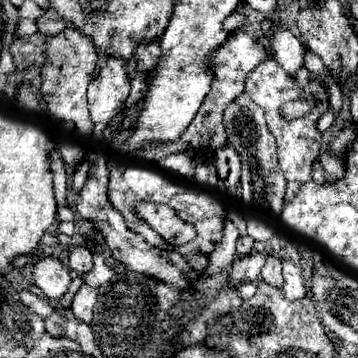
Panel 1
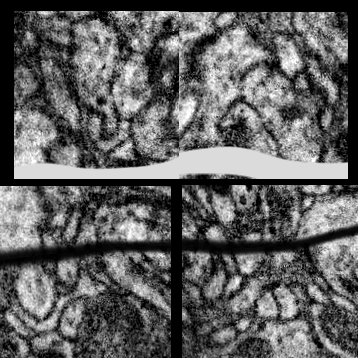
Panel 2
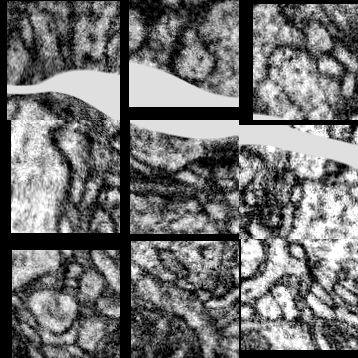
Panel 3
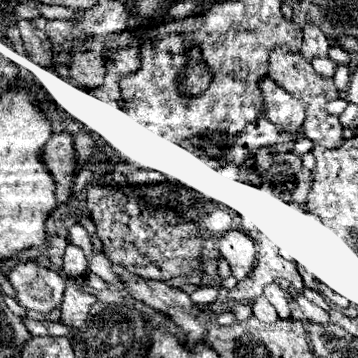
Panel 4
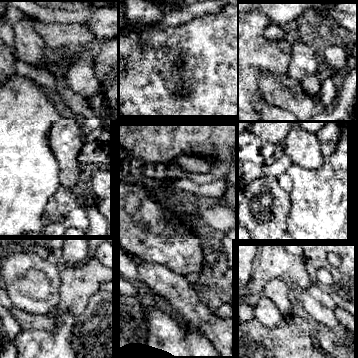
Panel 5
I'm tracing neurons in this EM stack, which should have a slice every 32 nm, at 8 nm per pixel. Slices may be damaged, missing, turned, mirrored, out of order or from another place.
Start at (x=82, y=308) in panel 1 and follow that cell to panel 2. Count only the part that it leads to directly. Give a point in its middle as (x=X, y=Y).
(x=71, y=321)

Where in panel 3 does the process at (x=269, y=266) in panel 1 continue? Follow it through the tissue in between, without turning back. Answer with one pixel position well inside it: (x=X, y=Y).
(x=266, y=306)

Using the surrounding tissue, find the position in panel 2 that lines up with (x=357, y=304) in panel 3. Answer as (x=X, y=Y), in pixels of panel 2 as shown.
(x=357, y=294)

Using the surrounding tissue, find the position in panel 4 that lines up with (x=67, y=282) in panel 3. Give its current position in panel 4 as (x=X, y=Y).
(x=51, y=259)

